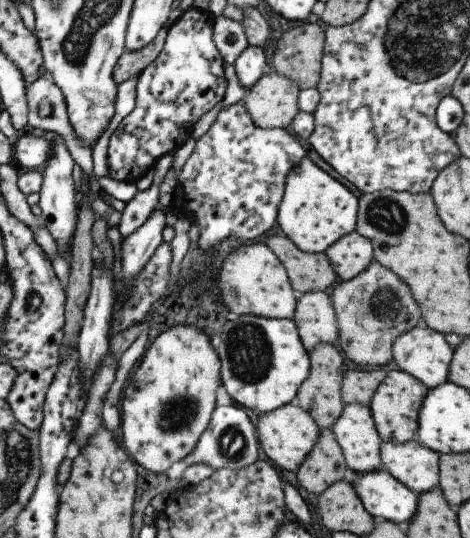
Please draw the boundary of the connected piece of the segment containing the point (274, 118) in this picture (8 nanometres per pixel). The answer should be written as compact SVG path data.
M271 70L261 74L248 87L242 101L247 115L257 127L285 129L299 111L299 92L295 82Z

